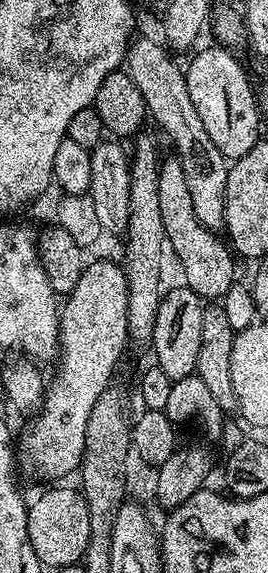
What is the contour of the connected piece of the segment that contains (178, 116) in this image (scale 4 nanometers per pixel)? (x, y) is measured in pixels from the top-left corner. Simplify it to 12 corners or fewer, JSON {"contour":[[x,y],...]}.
{"contour":[[135,37],[124,69],[174,144],[196,220],[226,225],[231,163],[208,137],[183,67]]}

